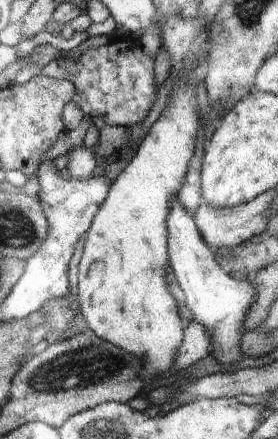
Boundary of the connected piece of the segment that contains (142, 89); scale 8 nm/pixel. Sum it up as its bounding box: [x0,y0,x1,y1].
[59,37,157,128]

